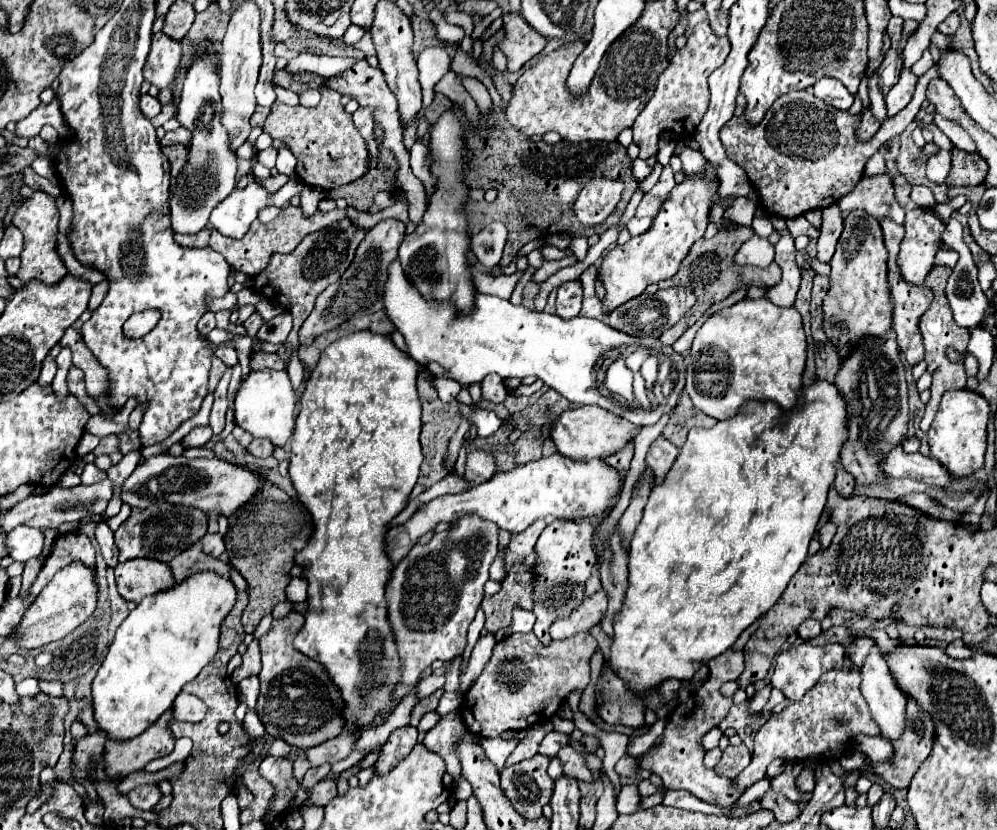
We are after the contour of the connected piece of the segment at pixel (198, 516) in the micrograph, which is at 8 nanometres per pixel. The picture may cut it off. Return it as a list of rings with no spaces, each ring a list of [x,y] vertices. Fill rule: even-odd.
[[[152,504],[152,508],[138,510],[132,508],[128,520],[116,530],[116,546],[118,546],[118,560],[134,560],[134,558],[150,558],[160,562],[170,562],[180,552],[188,550],[192,544],[204,538],[208,528],[208,512],[200,508],[188,506],[174,506],[174,504]]]

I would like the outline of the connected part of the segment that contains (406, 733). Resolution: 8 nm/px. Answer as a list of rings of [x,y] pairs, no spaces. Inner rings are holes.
[[[404,726],[394,730],[394,734],[382,746],[378,760],[374,762],[374,774],[386,774],[392,768],[396,768],[398,762],[412,752],[412,748],[416,746],[416,738],[418,738],[418,730],[414,726]]]

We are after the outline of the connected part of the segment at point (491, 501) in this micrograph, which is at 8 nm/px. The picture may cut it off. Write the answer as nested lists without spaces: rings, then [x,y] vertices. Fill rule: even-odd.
[[[554,454],[550,458],[540,458],[518,466],[512,472],[498,472],[492,480],[474,486],[462,494],[440,496],[428,504],[422,504],[422,508],[418,508],[406,524],[390,528],[386,538],[386,550],[390,560],[398,564],[422,534],[434,530],[434,526],[442,520],[452,522],[464,514],[478,514],[480,518],[492,520],[510,534],[524,532],[538,518],[592,518],[604,512],[610,504],[614,504],[620,492],[622,478],[602,460],[570,460],[566,456]]]

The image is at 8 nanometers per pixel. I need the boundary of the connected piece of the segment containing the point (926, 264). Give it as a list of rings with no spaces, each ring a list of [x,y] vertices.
[[[914,208],[906,212],[904,230],[906,234],[896,258],[898,272],[908,284],[922,284],[926,272],[934,266],[944,224],[930,208]]]

